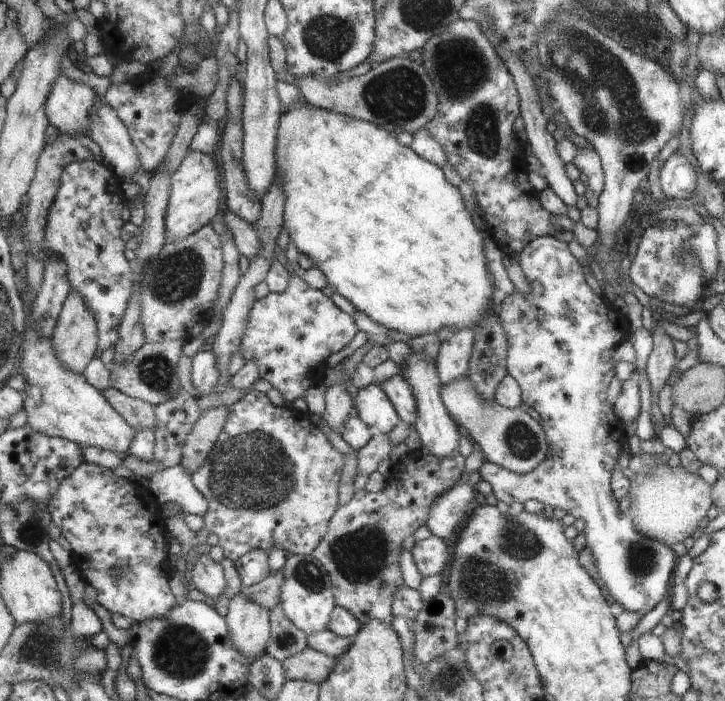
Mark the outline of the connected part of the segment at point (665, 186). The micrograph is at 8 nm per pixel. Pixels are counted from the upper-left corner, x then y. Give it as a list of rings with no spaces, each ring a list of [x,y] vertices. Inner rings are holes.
[[[673,152],[664,160],[659,169],[659,187],[664,196],[689,198],[697,185],[696,168],[680,153]]]

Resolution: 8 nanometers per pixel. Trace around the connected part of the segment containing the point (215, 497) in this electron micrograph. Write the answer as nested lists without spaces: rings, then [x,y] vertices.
[[[250,391],[229,407],[229,418],[207,462],[193,474],[193,484],[209,502],[204,518],[208,532],[218,538],[225,558],[237,562],[253,550],[281,548],[286,556],[312,555],[328,535],[329,524],[339,506],[339,480],[344,454],[334,448],[308,413],[292,406],[271,404],[265,393]]]

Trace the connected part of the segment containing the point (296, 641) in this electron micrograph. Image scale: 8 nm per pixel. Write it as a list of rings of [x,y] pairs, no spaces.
[[[281,605],[271,610],[271,638],[268,642],[267,654],[279,661],[301,654],[308,648],[307,634],[303,632],[289,616]]]

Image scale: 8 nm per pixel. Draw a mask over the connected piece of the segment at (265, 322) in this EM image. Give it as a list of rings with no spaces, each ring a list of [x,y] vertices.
[[[296,275],[291,278],[289,288],[283,294],[269,293],[262,299],[257,299],[249,324],[242,342],[243,358],[245,360],[257,360],[259,364],[260,378],[267,380],[277,388],[286,401],[294,403],[302,399],[303,394],[317,382],[313,380],[323,370],[323,362],[340,350],[349,352],[356,343],[356,334],[359,332],[355,320],[333,304],[331,298],[319,290],[315,290],[305,283],[302,276]]]

